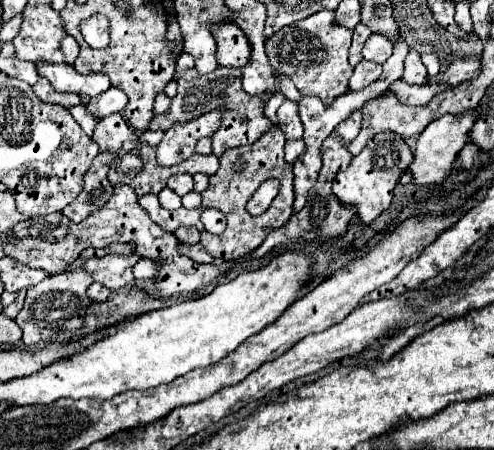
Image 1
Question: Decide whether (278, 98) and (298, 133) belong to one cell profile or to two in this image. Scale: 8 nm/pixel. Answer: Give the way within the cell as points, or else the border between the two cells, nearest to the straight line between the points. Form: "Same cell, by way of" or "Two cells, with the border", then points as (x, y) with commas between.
Two cells, with the border (277, 126), (277, 112), (280, 108), (280, 105), (284, 103), (285, 99)

